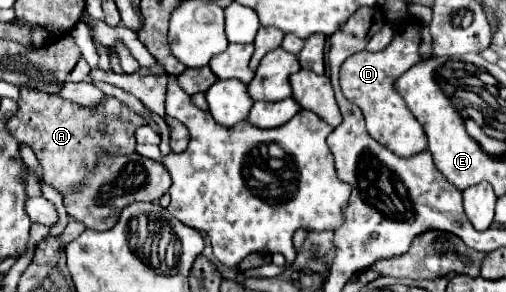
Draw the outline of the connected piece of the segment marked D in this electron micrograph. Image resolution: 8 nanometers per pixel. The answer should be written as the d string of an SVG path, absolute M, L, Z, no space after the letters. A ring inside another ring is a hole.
M404 25L396 31L392 43L384 51L354 53L340 67L342 93L362 109L368 133L378 143L382 143L384 147L388 147L392 153L396 153L400 157L410 157L410 155L426 149L426 137L424 137L422 125L412 117L404 99L392 87L394 85L392 81L396 81L406 69L410 69L412 65L416 65L420 61L418 45L420 45L418 31Z

